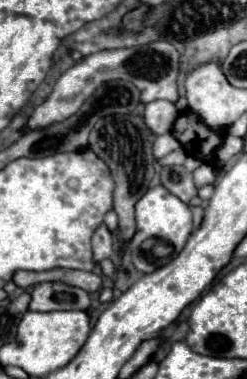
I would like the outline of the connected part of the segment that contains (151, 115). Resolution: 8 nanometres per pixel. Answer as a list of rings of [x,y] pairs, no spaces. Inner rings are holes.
[[[155,100],[145,106],[145,124],[159,136],[165,132],[171,132],[171,124],[175,124],[175,116],[179,116],[179,110],[169,100]]]

